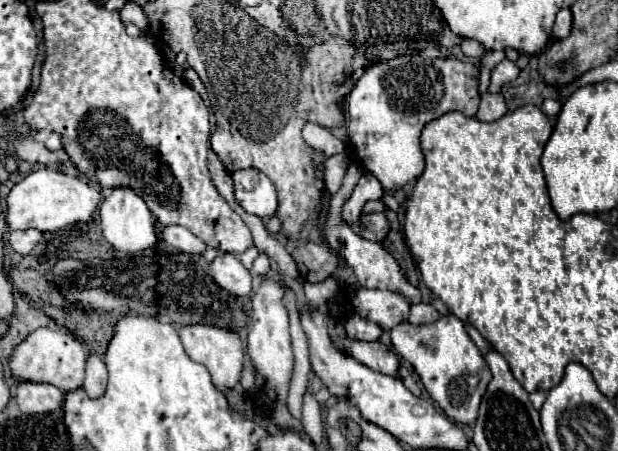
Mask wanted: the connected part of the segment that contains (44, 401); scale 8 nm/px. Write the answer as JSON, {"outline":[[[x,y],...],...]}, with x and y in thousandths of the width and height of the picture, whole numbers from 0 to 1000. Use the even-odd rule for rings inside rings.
{"outline":[[[29,851],[26,891],[39,918],[78,918],[91,914],[100,900],[104,878],[91,856],[81,851]]]}

